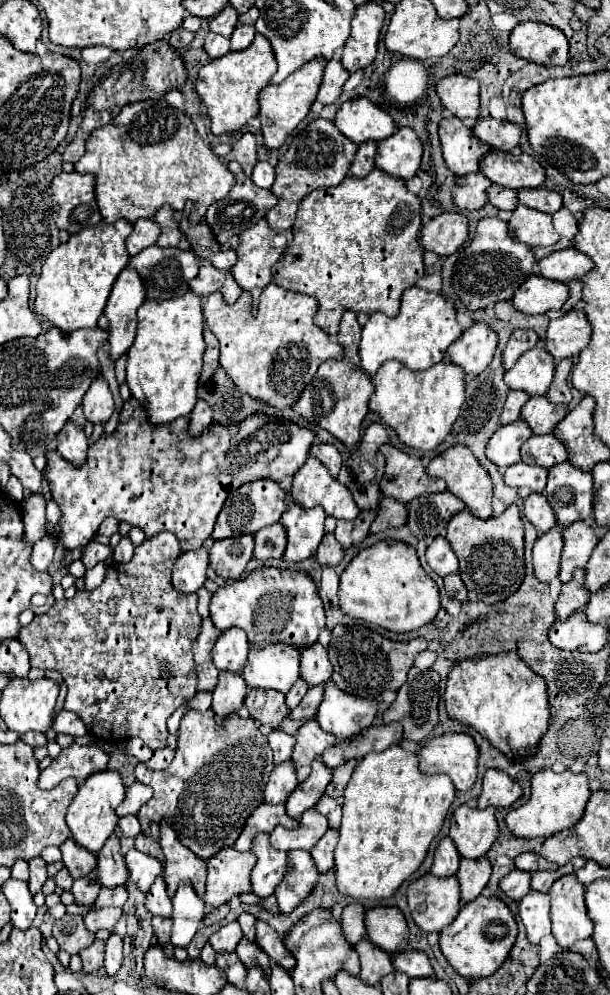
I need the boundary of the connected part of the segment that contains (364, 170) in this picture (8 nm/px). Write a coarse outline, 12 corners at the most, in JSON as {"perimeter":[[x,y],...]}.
{"perimeter":[[376,143],[358,147],[350,173],[364,177],[374,169]]}

